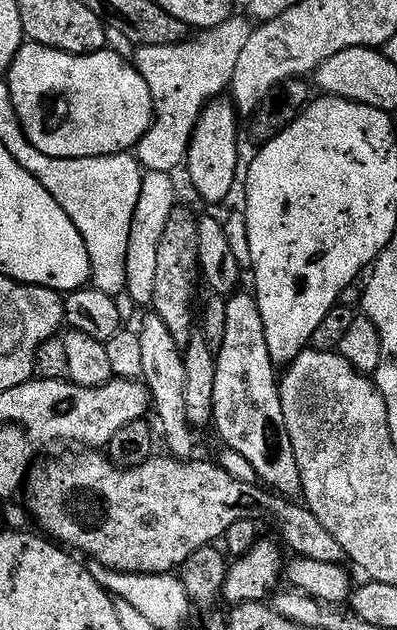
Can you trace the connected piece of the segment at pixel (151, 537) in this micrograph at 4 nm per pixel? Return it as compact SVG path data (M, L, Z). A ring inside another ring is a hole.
M94 449L81 453L83 455L76 456L71 463L35 466L24 484L24 506L31 520L37 526L39 523L51 540L75 552L83 551L91 555L89 558L93 562L108 565L108 569L122 571L125 575L168 575L177 572L197 550L217 544L234 522L245 519L271 523L282 537L281 542L287 548L290 546L295 556L325 563L342 563L346 559L344 549L340 549L340 541L336 541L336 537L320 525L309 507L257 482L236 481L236 477L232 477L217 462L198 463L173 457L151 457L140 466L129 468L117 467L105 454Z

